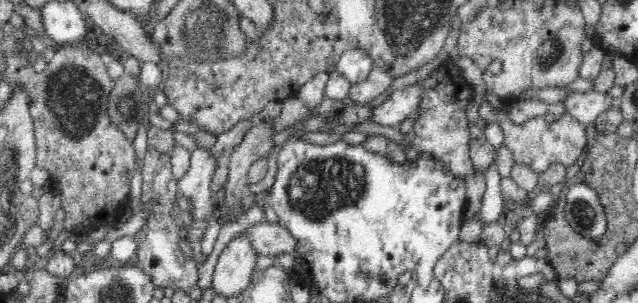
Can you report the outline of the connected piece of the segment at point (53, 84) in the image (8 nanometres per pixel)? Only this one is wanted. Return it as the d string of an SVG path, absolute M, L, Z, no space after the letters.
M64 44L56 50L54 58L41 72L34 72L26 84L28 110L34 125L37 155L35 166L42 166L52 178L82 178L82 180L58 180L52 182L50 190L56 190L61 200L61 208L66 213L64 228L79 233L102 226L113 226L127 202L130 192L132 172L136 168L133 142L130 142L108 118L108 100L112 82L106 74L106 65L100 54L94 54L84 44Z

